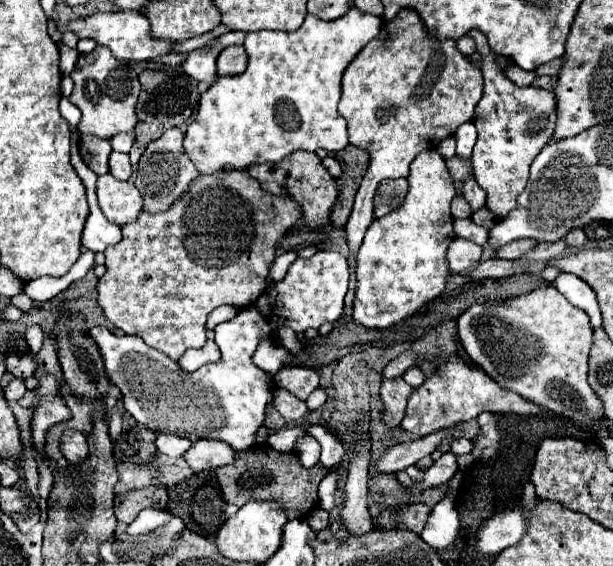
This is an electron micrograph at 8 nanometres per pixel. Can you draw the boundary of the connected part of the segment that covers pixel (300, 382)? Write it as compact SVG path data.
M283 367L279 373L273 375L277 387L287 389L297 399L305 401L311 391L319 387L319 375L311 367Z

